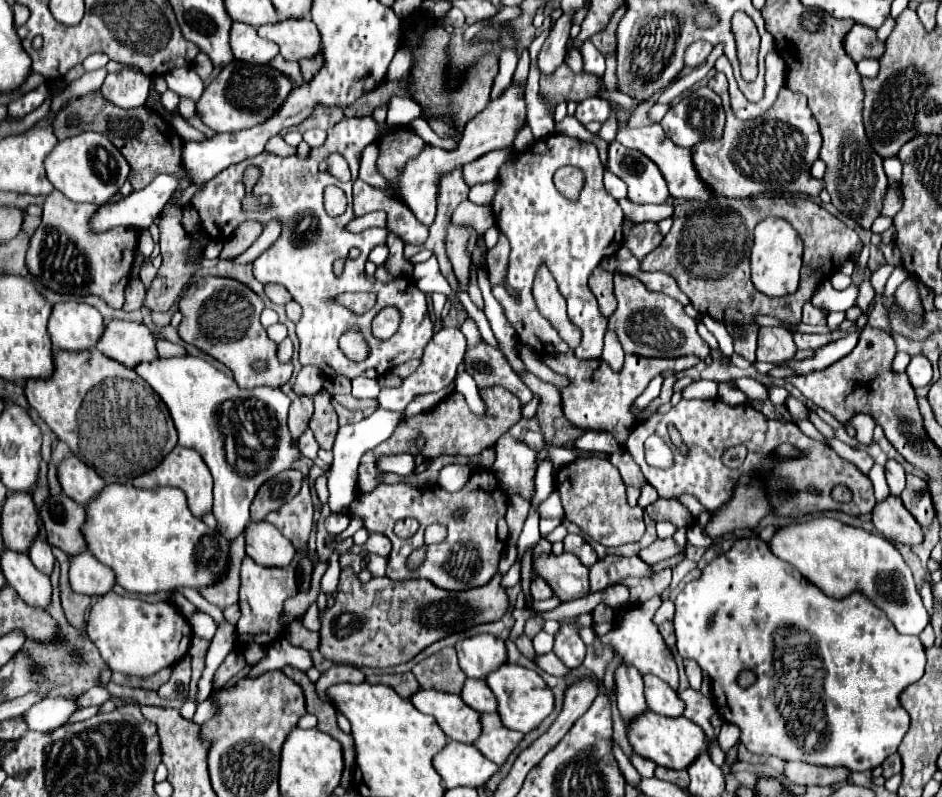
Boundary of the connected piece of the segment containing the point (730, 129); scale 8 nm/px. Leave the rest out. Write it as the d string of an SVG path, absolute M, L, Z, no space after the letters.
M715 73L709 87L723 97L727 123L721 141L701 141L693 147L693 163L715 195L747 199L763 193L805 193L819 195L825 187L823 179L811 175L811 165L819 157L819 125L809 113L803 95L783 87L773 109L759 119L741 121L733 115L729 103L729 83L725 73Z

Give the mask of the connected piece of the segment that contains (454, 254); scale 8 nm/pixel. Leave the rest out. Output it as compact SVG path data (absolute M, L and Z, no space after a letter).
M449 225L449 233L447 233L447 255L453 263L453 271L459 279L461 291L465 291L465 281L469 279L469 265L471 265L471 257L467 255L465 247L467 247L467 239L469 233L459 227L459 225Z

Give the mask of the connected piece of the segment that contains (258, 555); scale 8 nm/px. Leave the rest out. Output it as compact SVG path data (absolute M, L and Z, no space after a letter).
M259 521L247 525L247 555L263 567L287 569L295 559L295 547L285 539L277 527Z

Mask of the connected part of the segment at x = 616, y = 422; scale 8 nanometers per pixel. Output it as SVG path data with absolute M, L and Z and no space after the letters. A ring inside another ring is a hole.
M627 353L625 363L621 371L613 371L603 359L577 359L575 355L545 355L543 363L551 367L555 373L567 375L571 379L571 385L563 389L563 407L565 415L571 423L585 427L585 429L605 429L613 433L617 443L623 447L629 433L633 431L637 419L631 413L631 407L635 399L645 391L649 381L663 371L683 371L699 363L699 359L694 355L677 357L677 359L649 359L641 355Z

